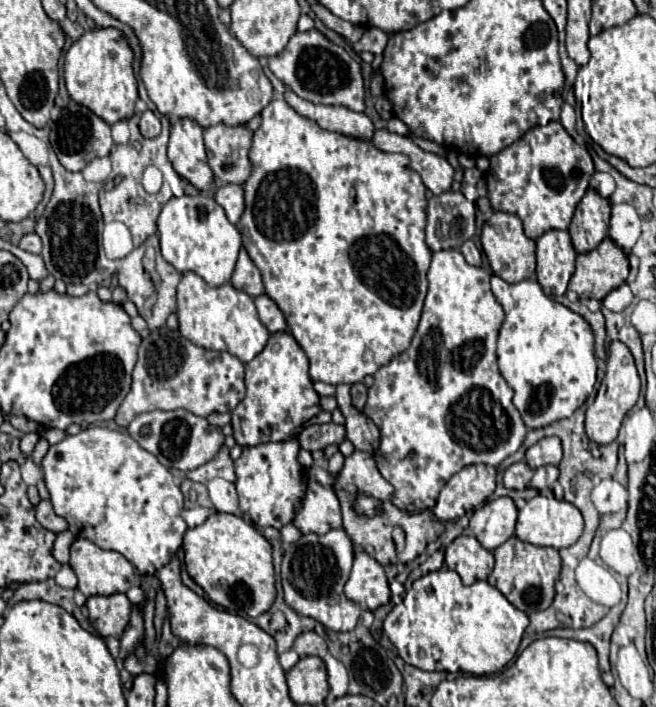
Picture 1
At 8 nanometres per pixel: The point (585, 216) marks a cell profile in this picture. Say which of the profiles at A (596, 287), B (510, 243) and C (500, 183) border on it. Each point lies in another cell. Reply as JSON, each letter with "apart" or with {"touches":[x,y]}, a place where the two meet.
{"A":{"touches":[594,248]},"B":"apart","C":{"touches":[575,208]}}

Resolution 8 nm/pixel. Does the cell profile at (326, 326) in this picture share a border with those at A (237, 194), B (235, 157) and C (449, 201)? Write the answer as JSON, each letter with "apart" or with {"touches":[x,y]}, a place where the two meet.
{"A":{"touches":[244,203]},"B":{"touches":[249,157]},"C":{"touches":[426,226]}}

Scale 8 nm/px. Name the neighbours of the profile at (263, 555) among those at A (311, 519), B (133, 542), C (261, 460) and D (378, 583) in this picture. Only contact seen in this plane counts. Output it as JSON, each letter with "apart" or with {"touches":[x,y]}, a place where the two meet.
{"A":"apart","B":{"touches":[183,537]},"C":{"touches":[249,521]},"D":"apart"}

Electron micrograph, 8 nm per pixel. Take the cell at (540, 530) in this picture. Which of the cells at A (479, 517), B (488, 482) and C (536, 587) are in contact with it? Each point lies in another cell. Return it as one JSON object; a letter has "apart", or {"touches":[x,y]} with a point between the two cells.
{"A":{"touches":[515,523]},"B":"apart","C":{"touches":[535,544]}}

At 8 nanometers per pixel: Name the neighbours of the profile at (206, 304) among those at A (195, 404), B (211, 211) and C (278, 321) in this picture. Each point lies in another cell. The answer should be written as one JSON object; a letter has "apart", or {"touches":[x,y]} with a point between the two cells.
{"A":{"touches":[210,348]},"B":{"touches":[205,280]},"C":{"touches":[259,317]}}

